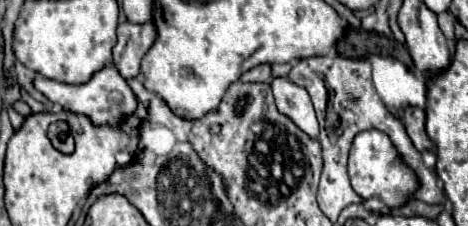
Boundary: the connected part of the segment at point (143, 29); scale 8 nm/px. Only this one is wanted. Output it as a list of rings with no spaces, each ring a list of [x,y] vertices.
[[[123,22],[117,26],[117,42],[113,46],[113,64],[121,72],[123,78],[133,78],[139,74],[139,64],[145,52],[153,46],[157,38],[157,30],[153,22],[133,24]]]

